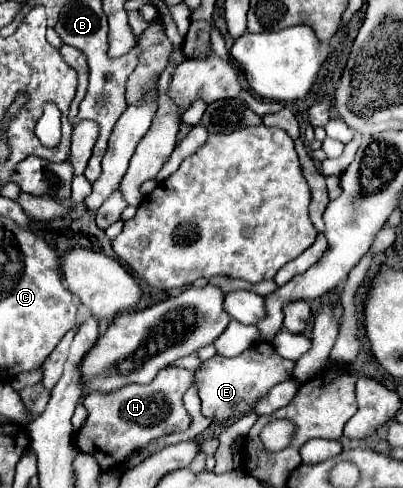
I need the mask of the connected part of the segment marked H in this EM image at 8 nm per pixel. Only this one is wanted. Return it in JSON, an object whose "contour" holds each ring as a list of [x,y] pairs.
{"contour":[[[166,367],[148,385],[130,383],[112,393],[88,393],[82,401],[88,409],[88,417],[82,429],[76,433],[78,451],[96,457],[100,469],[110,471],[122,465],[130,453],[148,445],[150,441],[168,433],[186,431],[190,421],[186,421],[182,397],[192,385],[192,375],[194,371],[182,367]]]}

